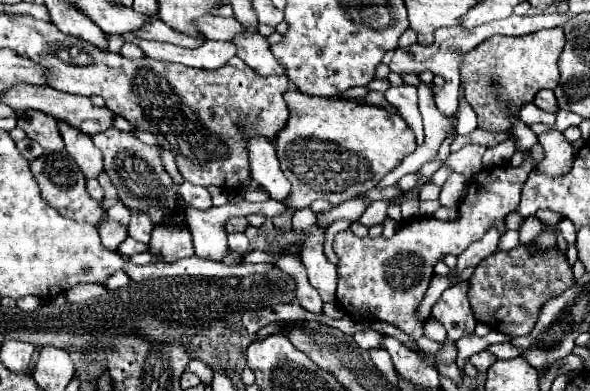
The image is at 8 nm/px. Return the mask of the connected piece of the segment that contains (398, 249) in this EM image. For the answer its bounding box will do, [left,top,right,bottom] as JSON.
[333,143,543,339]

